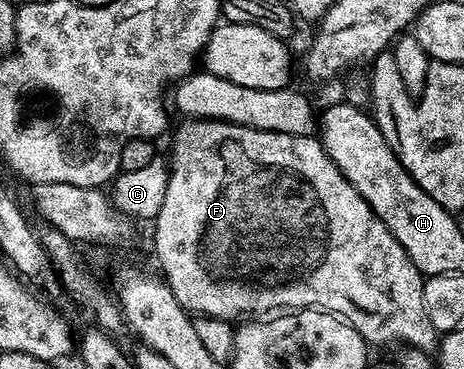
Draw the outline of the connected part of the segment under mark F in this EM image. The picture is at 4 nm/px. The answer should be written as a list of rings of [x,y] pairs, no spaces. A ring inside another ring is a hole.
[[[192,112],[185,119],[176,121],[176,126],[162,146],[162,160],[166,162],[164,167],[164,195],[162,196],[162,208],[158,212],[154,223],[156,235],[154,241],[160,255],[164,258],[171,277],[176,278],[178,285],[184,289],[184,294],[189,298],[188,302],[193,306],[205,306],[223,314],[236,312],[239,306],[247,302],[257,302],[260,308],[295,308],[297,306],[315,306],[317,302],[324,302],[324,310],[331,314],[337,314],[345,318],[350,325],[361,332],[376,330],[376,342],[380,346],[388,346],[391,342],[404,342],[405,347],[432,352],[438,346],[438,331],[430,324],[430,316],[426,316],[426,304],[422,300],[425,275],[412,261],[410,256],[394,240],[390,228],[382,224],[378,212],[373,204],[364,195],[364,190],[344,166],[339,163],[332,152],[331,147],[323,137],[307,138],[306,136],[294,136],[286,132],[270,132],[270,128],[258,128],[254,124],[239,122],[225,115],[214,115],[210,112]]]

